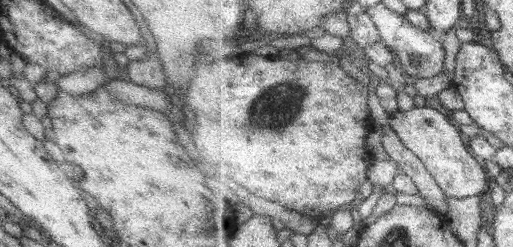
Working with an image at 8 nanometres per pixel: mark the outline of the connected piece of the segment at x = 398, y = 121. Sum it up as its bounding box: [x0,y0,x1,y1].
[390,107,489,199]

